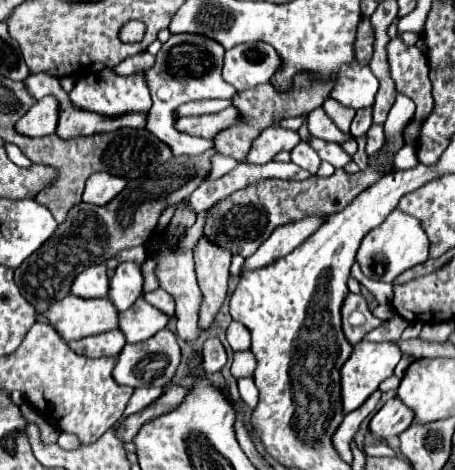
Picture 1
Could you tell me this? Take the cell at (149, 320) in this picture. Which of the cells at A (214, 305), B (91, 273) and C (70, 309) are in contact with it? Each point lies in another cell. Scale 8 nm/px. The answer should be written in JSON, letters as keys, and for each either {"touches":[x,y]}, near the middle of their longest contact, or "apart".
{"A":"apart","B":"apart","C":{"touches":[118,320]}}

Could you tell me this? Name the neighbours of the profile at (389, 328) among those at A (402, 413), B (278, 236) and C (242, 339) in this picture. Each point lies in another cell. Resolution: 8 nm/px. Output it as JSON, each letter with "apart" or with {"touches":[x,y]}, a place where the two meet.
{"A":"apart","B":"apart","C":"apart"}

